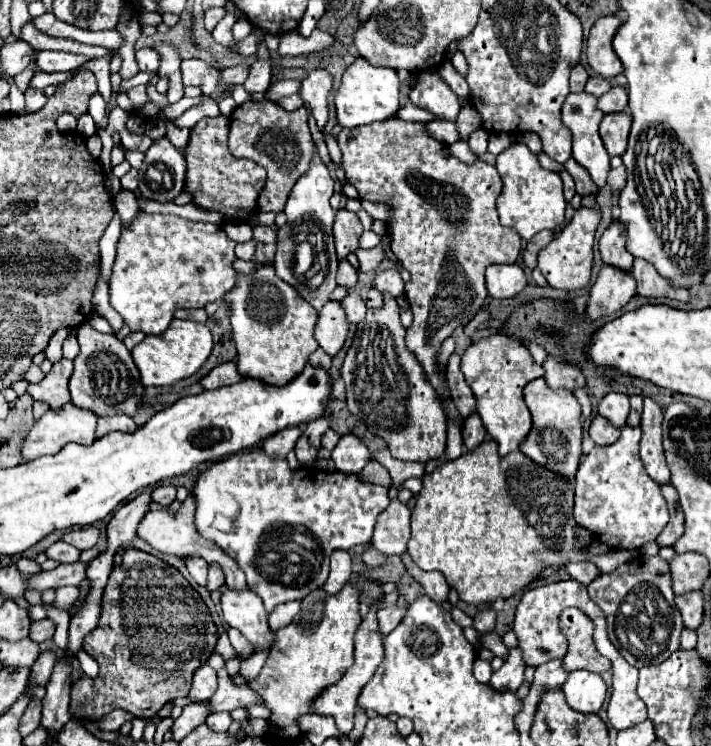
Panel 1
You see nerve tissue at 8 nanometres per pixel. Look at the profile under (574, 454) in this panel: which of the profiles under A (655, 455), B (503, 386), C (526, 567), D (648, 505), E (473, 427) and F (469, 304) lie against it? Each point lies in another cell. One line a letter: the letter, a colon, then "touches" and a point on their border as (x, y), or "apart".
A: apart
B: touches (528, 409)
C: touches (545, 467)
D: touches (574, 475)
E: apart
F: apart

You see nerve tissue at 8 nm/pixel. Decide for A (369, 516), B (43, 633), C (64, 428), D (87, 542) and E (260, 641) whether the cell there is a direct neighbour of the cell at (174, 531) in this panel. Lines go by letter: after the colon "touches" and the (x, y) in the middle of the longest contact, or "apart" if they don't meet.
A: touches (216, 542)
B: apart
C: apart
D: apart
E: touches (238, 589)

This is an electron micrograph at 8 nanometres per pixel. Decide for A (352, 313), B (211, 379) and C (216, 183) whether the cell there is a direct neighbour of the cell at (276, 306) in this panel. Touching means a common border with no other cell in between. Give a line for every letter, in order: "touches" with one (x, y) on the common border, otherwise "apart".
A: apart
B: touches (238, 370)
C: apart

